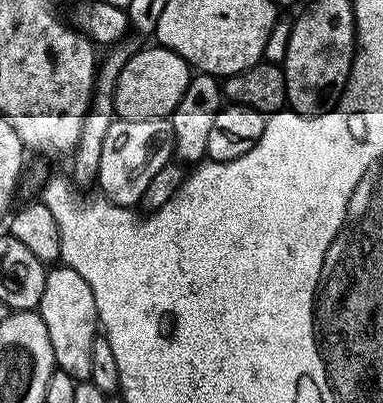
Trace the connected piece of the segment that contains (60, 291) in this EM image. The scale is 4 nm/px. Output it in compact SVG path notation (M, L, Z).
M52 266L46 272L37 310L41 321L45 323L45 329L49 329L49 345L53 345L56 368L69 373L69 377L76 381L89 380L99 314L85 277L69 266Z

